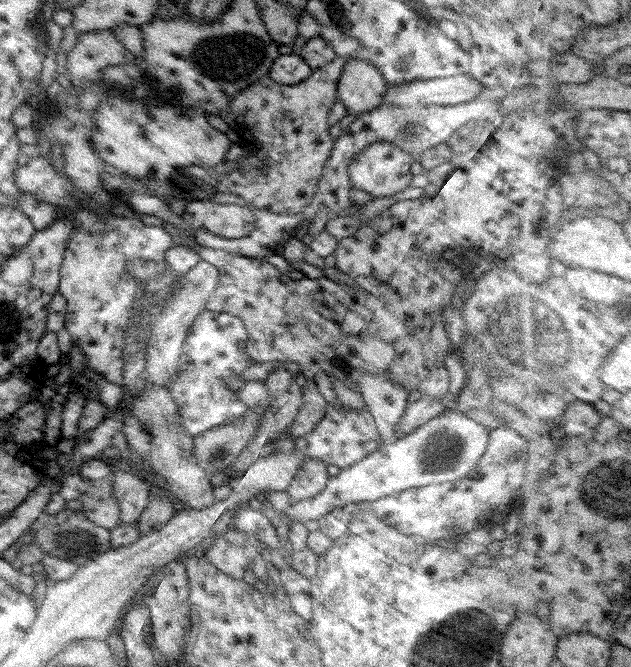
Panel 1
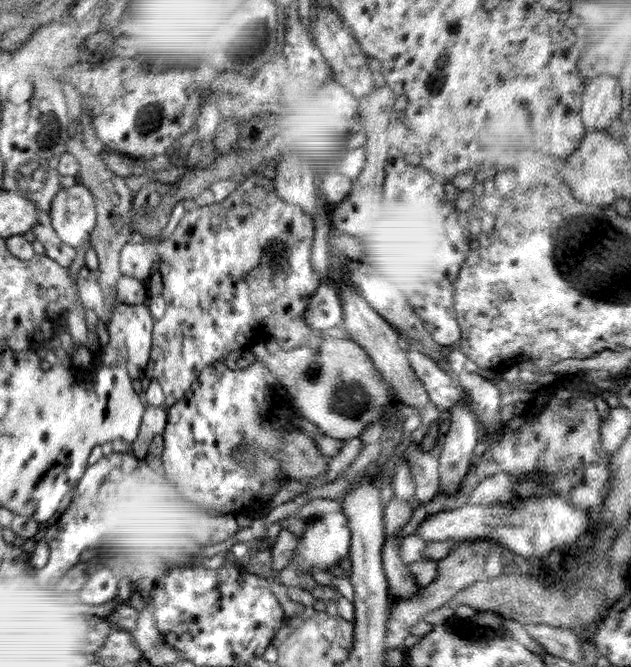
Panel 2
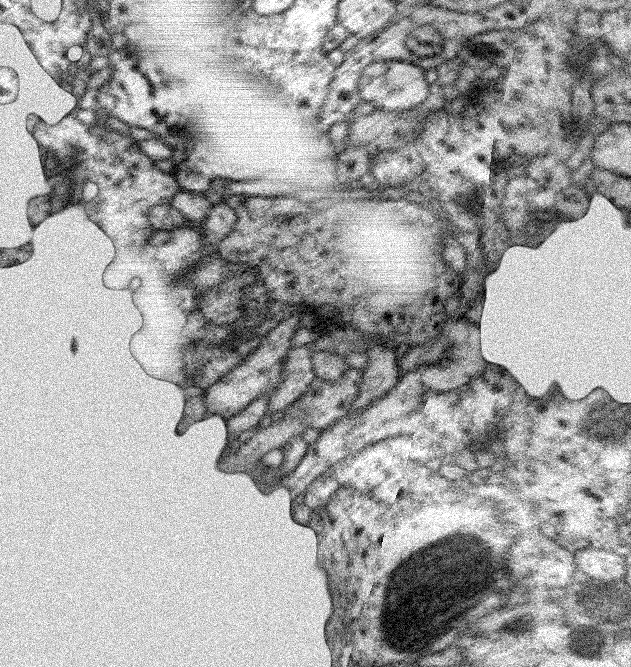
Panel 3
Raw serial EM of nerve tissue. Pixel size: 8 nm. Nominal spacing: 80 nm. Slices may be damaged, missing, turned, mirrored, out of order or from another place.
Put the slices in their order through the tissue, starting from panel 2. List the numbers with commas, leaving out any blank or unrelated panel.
2, 3, 1

